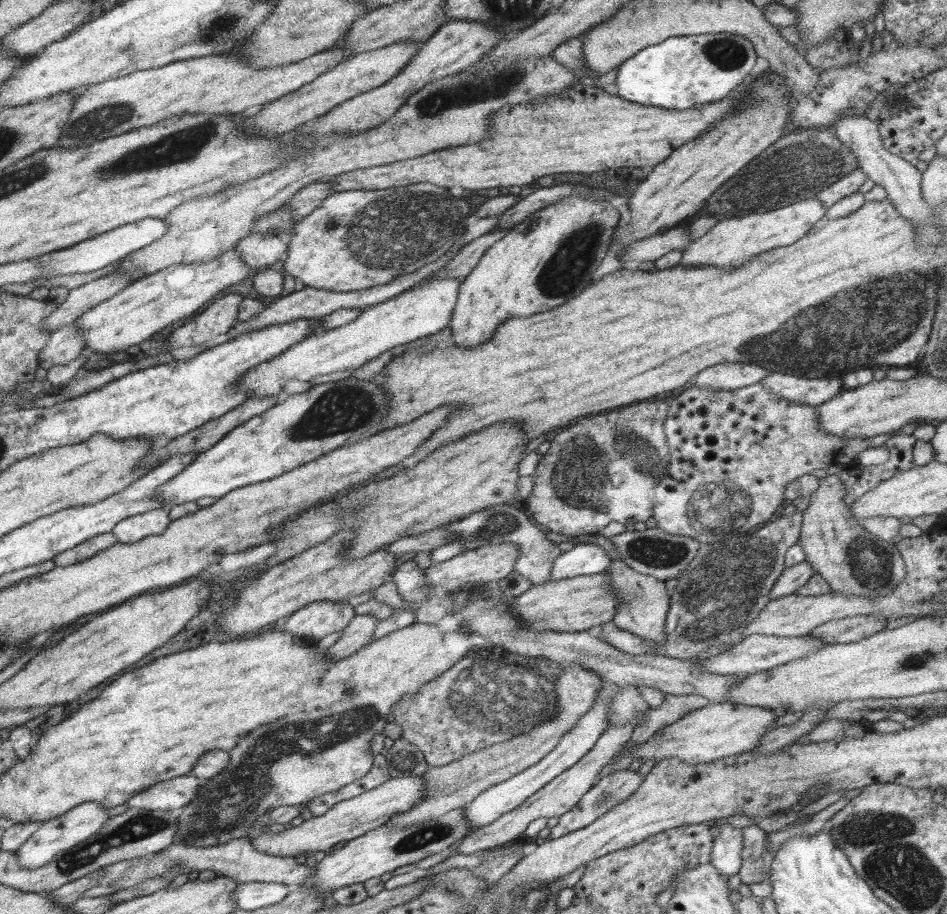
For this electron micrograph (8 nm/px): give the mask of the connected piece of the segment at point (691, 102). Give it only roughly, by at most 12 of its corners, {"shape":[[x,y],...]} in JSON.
{"shape":[[735,34],[673,36],[611,88],[674,110],[722,100],[756,66]]}

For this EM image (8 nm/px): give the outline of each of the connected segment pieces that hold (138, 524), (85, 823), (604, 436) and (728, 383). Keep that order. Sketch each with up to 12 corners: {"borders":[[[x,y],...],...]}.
{"borders":[[[168,508],[120,520],[111,533],[120,544],[163,533],[171,522]],[[96,802],[44,822],[14,854],[24,868],[96,834],[112,817]],[[666,400],[557,434],[521,505],[584,537],[653,516]],[[723,362],[689,385],[715,389],[760,383],[769,373],[752,362]]]}

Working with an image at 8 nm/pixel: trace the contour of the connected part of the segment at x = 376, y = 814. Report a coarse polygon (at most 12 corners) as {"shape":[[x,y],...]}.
{"shape":[[390,777],[324,815],[250,837],[270,856],[325,851],[420,803],[424,777]]}

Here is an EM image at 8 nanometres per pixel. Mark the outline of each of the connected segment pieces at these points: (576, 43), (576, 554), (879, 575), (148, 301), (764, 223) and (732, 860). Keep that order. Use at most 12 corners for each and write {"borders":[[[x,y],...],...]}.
{"borders":[[[579,37],[569,38],[551,52],[581,82],[600,77],[585,66]],[[577,541],[554,561],[548,581],[604,573],[601,546]],[[839,466],[808,495],[798,544],[832,591],[871,599],[905,577],[893,542],[843,501]],[[234,248],[138,278],[79,316],[88,352],[141,345],[242,282]],[[815,198],[730,218],[685,248],[684,268],[740,268],[825,217]],[[711,824],[709,862],[728,880],[741,867],[743,830]]]}

